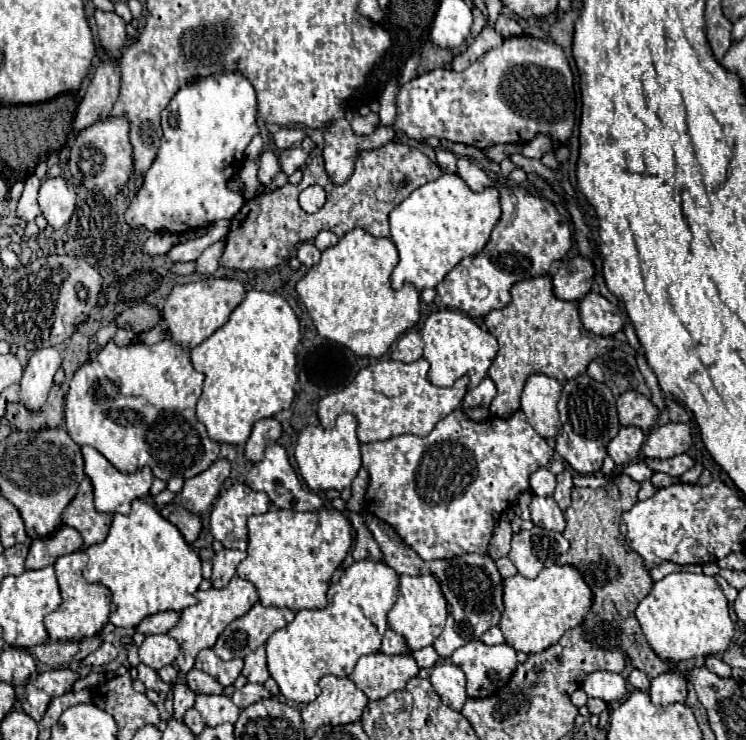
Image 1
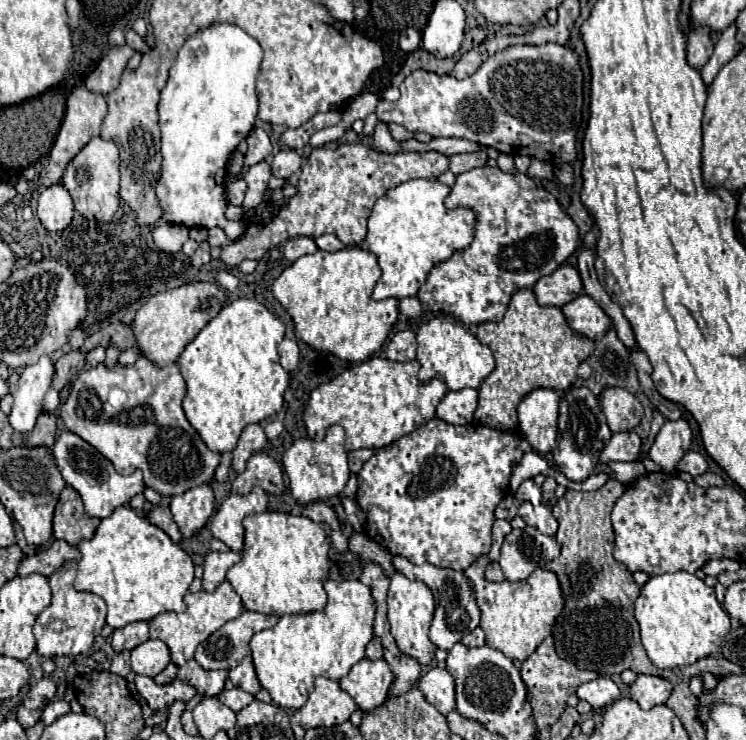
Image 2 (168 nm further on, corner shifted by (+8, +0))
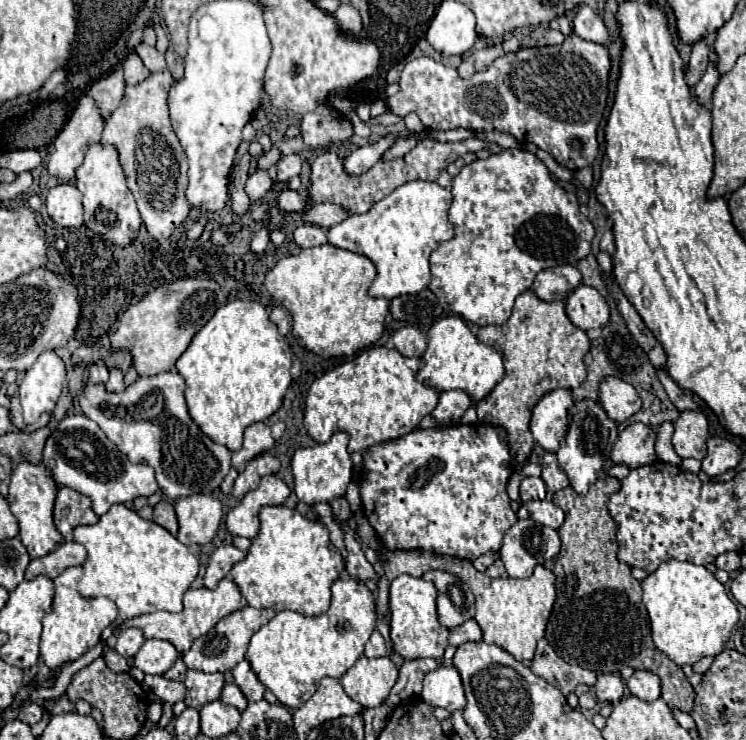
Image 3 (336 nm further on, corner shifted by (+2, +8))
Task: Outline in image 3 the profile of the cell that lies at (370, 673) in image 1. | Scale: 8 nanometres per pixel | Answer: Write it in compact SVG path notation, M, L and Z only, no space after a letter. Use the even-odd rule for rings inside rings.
M360 657L358 663L340 679L350 699L364 707L378 707L398 679L398 667L390 657Z

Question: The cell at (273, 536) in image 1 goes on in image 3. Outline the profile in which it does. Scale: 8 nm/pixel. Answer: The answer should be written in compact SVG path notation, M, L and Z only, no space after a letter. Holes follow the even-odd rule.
M284 505L260 509L260 531L246 557L230 571L250 607L292 609L302 615L320 615L330 607L330 585L344 569L344 559L328 539L322 521L306 519Z

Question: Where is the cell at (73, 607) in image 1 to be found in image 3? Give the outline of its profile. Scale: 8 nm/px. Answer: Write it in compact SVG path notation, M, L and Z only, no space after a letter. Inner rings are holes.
M68 567L56 579L56 593L52 601L52 611L44 617L44 631L40 639L40 655L44 657L50 669L60 669L64 663L78 659L86 651L90 651L102 637L102 631L116 623L118 611L116 605L108 597L82 597L76 591L76 583L80 581L84 569L82 567Z

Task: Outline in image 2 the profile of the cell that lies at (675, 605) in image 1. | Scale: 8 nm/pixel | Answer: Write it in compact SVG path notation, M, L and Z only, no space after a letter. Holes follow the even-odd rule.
M676 571L650 577L634 603L642 645L660 669L692 665L718 651L718 641L730 631L730 617L716 601L714 589L692 573Z

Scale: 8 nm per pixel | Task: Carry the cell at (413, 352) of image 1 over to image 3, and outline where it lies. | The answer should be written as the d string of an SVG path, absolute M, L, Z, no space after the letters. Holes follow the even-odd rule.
M408 325L394 333L394 345L404 357L422 357L426 351L426 337L420 329Z

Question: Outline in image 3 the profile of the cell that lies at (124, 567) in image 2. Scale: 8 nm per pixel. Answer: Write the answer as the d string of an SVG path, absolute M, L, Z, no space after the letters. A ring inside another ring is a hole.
M116 503L96 525L74 529L74 539L88 551L84 577L78 583L82 597L108 597L118 607L118 621L128 621L158 609L180 613L182 597L198 575L198 557L162 525L142 519L134 509Z

